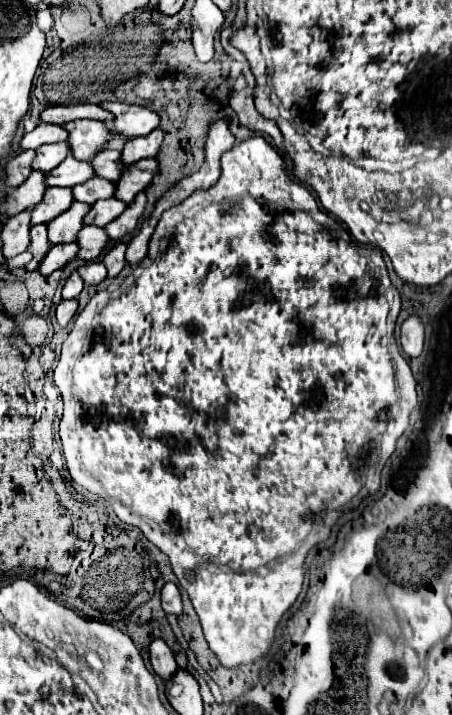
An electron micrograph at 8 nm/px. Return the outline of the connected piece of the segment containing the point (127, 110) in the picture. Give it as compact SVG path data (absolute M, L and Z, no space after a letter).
M103 102L103 108L109 108L109 112L115 114L113 130L121 134L125 140L135 136L147 136L159 126L159 114L151 108L137 106L137 104L125 104L125 102Z

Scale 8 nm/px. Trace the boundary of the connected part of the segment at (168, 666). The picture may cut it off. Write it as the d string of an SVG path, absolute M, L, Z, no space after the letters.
M153 640L153 644L149 646L149 656L151 656L151 664L155 674L159 674L165 682L173 678L173 674L179 670L177 662L175 662L175 654L173 650L167 646L165 640Z

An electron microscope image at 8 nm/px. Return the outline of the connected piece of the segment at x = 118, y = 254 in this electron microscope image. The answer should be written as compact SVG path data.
M119 242L119 244L115 244L113 248L109 248L109 250L105 252L103 264L107 266L109 278L119 276L119 272L125 268L125 264L127 264L127 260L125 260L125 250L127 250L127 244Z

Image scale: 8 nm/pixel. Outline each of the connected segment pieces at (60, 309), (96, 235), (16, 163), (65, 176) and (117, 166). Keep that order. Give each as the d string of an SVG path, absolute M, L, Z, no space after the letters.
M61 300L61 304L57 306L57 322L61 328L65 328L69 324L69 320L75 316L77 312L77 300Z
M85 226L81 236L77 236L77 244L81 244L81 252L77 254L81 260L97 260L109 244L109 236L99 226Z
M23 150L19 156L11 158L7 162L5 184L7 186L21 186L29 178L29 174L31 174L33 158L35 158L35 150Z
M69 154L53 172L47 174L47 186L69 186L83 184L87 180L95 178L95 168L89 160L77 160L73 154Z
M105 148L101 150L95 158L93 158L93 164L97 164L97 174L99 176L105 176L107 180L119 180L121 174L125 172L125 164L121 160L121 152L119 150L111 150L111 148Z

